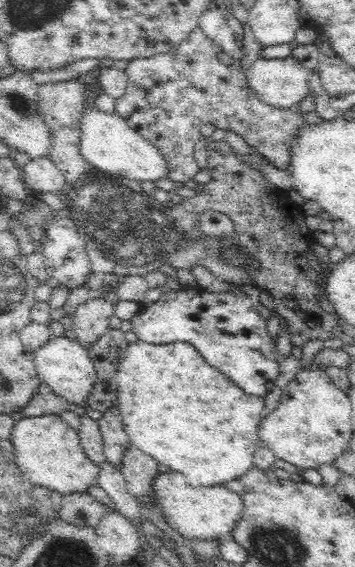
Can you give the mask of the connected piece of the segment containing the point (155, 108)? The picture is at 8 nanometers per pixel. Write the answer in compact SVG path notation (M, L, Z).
M195 27L170 51L129 60L124 69L126 91L114 101L119 117L158 148L166 160L166 177L179 185L190 181L200 171L194 160L194 146L201 137L203 125L236 132L281 170L287 170L289 166L293 139L302 127L306 127L300 112L264 104L240 74L239 62L234 60L230 65L224 65L217 53L212 40Z

